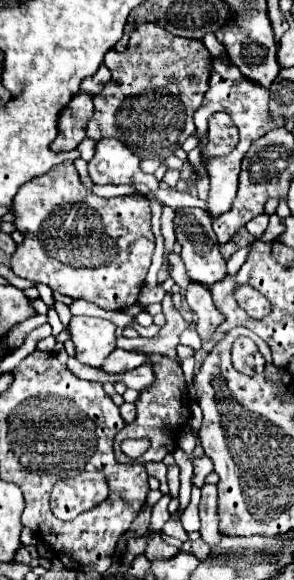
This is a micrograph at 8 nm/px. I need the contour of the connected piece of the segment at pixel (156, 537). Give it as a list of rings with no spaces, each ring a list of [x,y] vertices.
[[[161,531],[153,533],[149,539],[147,539],[147,547],[145,547],[145,557],[149,561],[155,561],[155,559],[171,559],[177,555],[177,547],[171,547],[167,545],[163,539],[161,539]]]

